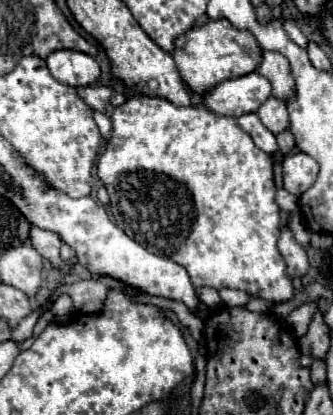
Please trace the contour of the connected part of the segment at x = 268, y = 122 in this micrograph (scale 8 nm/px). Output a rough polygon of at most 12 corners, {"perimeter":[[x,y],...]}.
{"perimeter":[[266,99],[258,117],[274,135],[288,129],[286,101]]}

